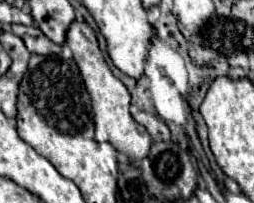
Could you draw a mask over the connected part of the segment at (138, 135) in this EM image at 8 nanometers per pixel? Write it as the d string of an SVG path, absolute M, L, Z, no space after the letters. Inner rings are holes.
M75 21L75 25L71 25L71 33L67 33L67 45L73 51L73 59L81 71L83 83L87 93L91 95L91 107L93 107L93 115L95 115L95 141L103 143L111 143L119 153L123 153L131 163L137 163L141 159L145 159L149 155L149 147L151 147L151 137L147 133L147 129L143 129L143 125L139 125L131 113L129 113L129 91L127 87L111 73L109 65L105 63L99 45L97 45L97 37L93 33L93 29L85 23L85 21Z

